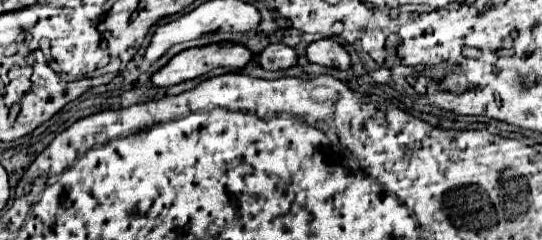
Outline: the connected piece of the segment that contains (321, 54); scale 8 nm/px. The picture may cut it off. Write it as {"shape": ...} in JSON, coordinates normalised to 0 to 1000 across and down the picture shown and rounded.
{"shape":[[[589,167],[566,192],[566,242],[577,267],[607,275],[607,283],[625,283],[625,292],[644,292],[648,283],[648,242],[640,208],[618,175],[618,167]]]}

